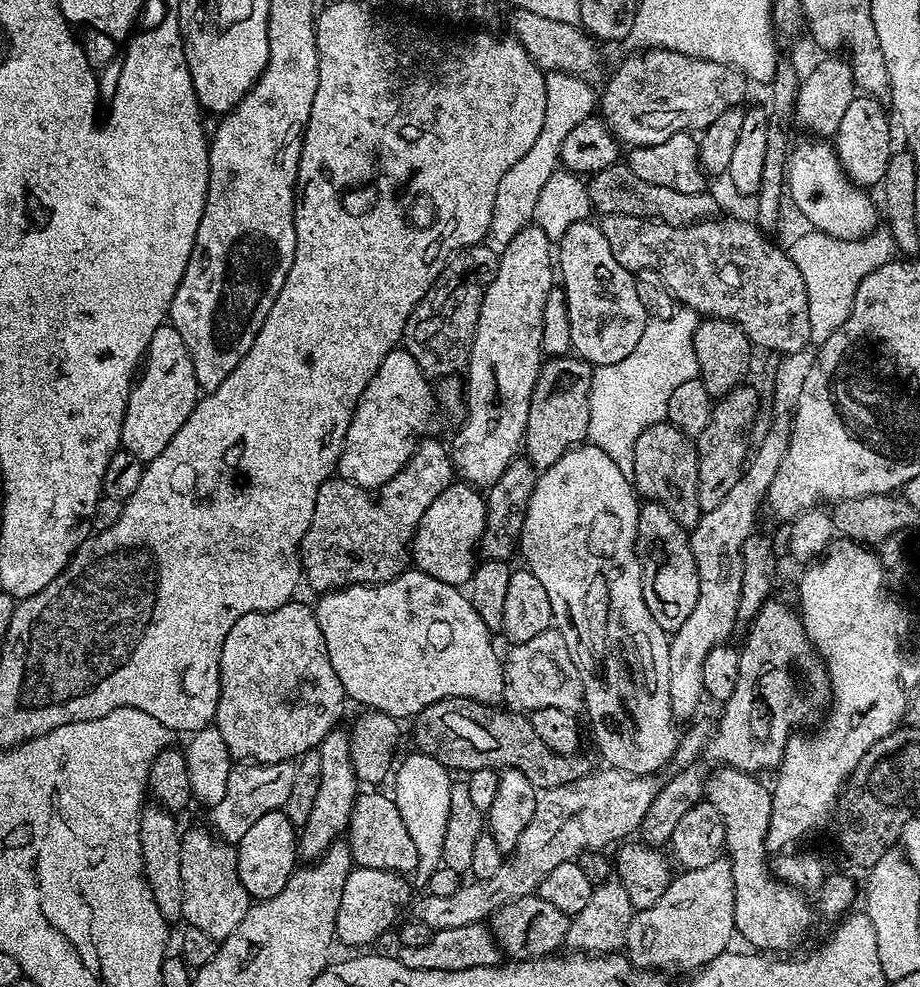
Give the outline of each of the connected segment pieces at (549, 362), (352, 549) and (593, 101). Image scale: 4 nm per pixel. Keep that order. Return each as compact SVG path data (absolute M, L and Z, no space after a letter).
M575 354L553 356L541 363L522 445L523 455L533 468L543 470L554 466L562 454L588 440L592 369L593 365Z
M421 439L414 454L386 482L375 491L360 488L348 480L330 478L322 482L318 490L318 502L314 502L314 518L310 518L310 526L300 543L300 563L306 573L306 580L317 588L317 593L335 592L353 584L375 586L390 582L409 567L412 539L418 530L418 522L422 522L422 514L430 510L430 502L442 494L454 483L452 458L447 447L444 448L436 440Z
M549 72L545 75L544 81L546 118L542 122L542 130L534 146L530 146L530 150L526 150L523 158L514 162L514 166L510 166L510 170L506 170L506 174L502 174L498 182L494 214L490 214L490 226L486 237L488 249L497 254L503 252L506 246L510 246L510 241L514 234L518 234L518 230L533 223L538 194L542 194L542 186L546 186L546 182L550 182L550 178L558 170L560 147L566 134L570 134L570 130L574 130L578 122L589 119L598 104L597 93L595 91L592 93L593 85L579 76L567 76L565 72Z

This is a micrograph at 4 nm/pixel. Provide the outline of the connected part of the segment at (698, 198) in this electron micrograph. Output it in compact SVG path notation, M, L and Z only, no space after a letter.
M617 162L606 166L606 170L591 173L588 185L588 201L592 204L592 212L601 216L642 216L655 218L670 226L684 227L702 220L715 217L716 200L708 196L707 191L698 194L682 194L678 190L670 190L670 186L654 186L654 182L646 182L638 178L627 163Z

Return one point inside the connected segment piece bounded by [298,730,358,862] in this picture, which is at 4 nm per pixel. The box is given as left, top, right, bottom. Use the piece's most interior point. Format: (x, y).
(329, 817)

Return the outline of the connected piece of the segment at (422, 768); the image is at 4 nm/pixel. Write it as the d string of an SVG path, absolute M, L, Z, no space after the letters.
M421 752L406 757L395 769L392 781L394 790L392 797L402 816L402 822L417 847L419 866L414 876L420 886L427 885L435 870L440 868L444 859L446 825L450 814L450 794L452 793L453 777L437 759L430 758Z

